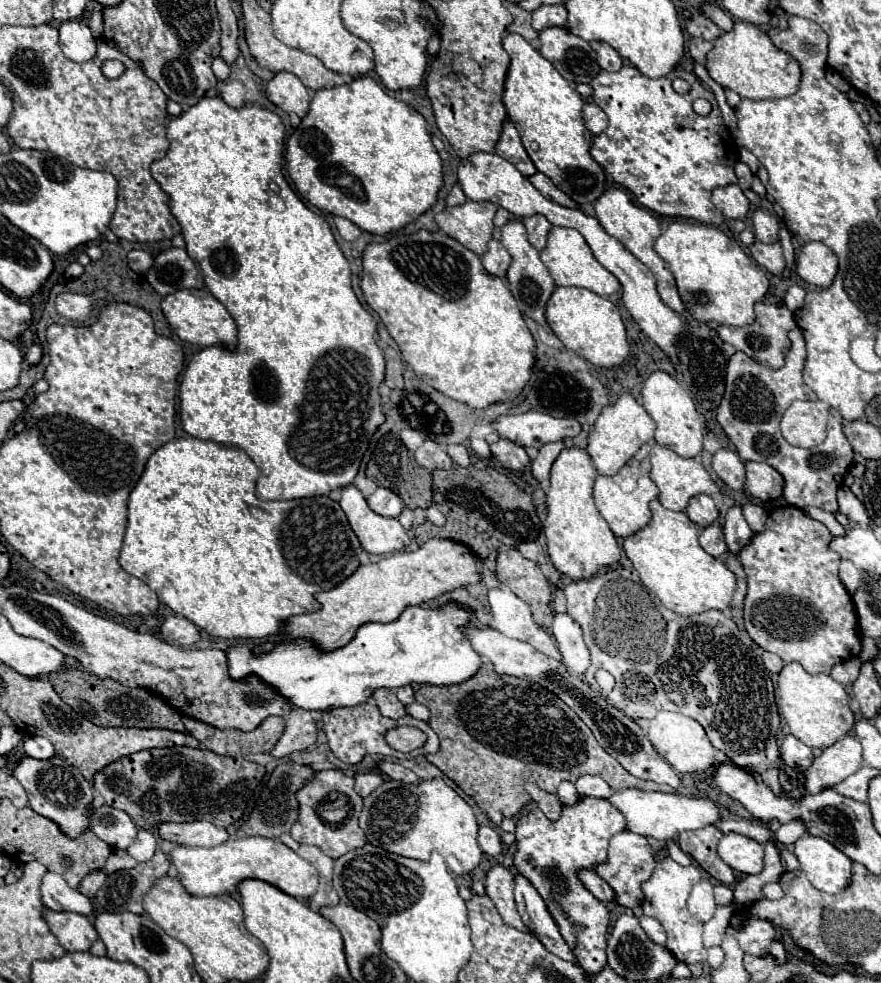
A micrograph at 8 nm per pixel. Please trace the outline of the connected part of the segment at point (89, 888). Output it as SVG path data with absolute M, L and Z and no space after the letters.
M92 871L92 873L88 873L84 879L82 879L82 883L80 883L80 893L84 893L86 897L94 897L96 895L96 891L102 887L102 883L106 881L106 873L104 871Z

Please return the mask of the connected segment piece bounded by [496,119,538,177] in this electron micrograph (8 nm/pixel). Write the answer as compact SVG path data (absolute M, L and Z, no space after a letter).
M510 119L504 121L502 137L500 137L500 141L496 145L498 145L498 149L496 149L498 155L504 157L506 161L510 161L524 177L532 177L534 173L538 173L538 169L530 161L528 153L524 151L520 135L518 135L518 131L516 131L516 127L514 127L514 123Z

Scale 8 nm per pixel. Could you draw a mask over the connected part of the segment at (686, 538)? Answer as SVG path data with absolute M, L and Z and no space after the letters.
M658 499L650 503L650 511L652 521L624 539L624 553L640 573L644 587L652 591L666 609L678 615L728 609L736 589L736 577L720 559L708 555L700 547L698 525L692 523L686 513L676 513L662 507Z

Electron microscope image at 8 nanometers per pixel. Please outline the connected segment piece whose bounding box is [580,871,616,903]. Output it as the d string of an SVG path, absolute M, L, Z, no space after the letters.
M580 871L580 879L582 879L584 887L602 903L616 901L616 893L612 891L612 887L602 877L598 877L594 871Z

